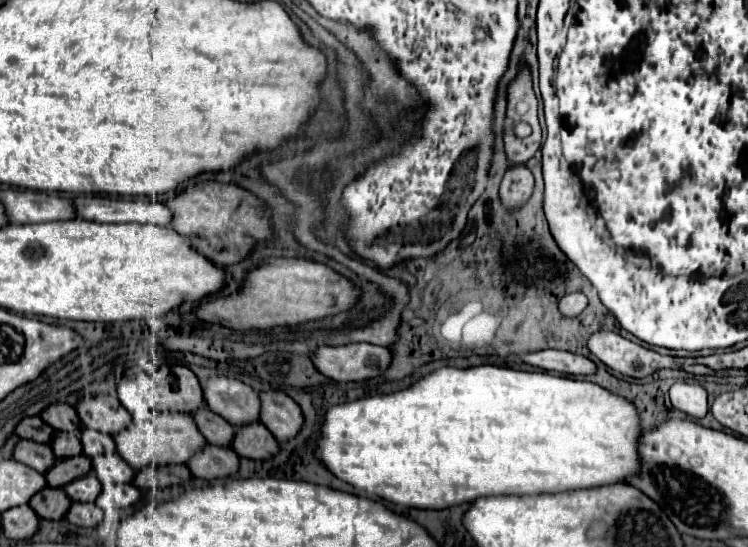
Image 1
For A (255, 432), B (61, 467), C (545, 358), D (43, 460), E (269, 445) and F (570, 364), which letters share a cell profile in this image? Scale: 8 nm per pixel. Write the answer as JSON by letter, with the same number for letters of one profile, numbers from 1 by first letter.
{"A":1,"B":2,"C":3,"D":4,"E":1,"F":3}

